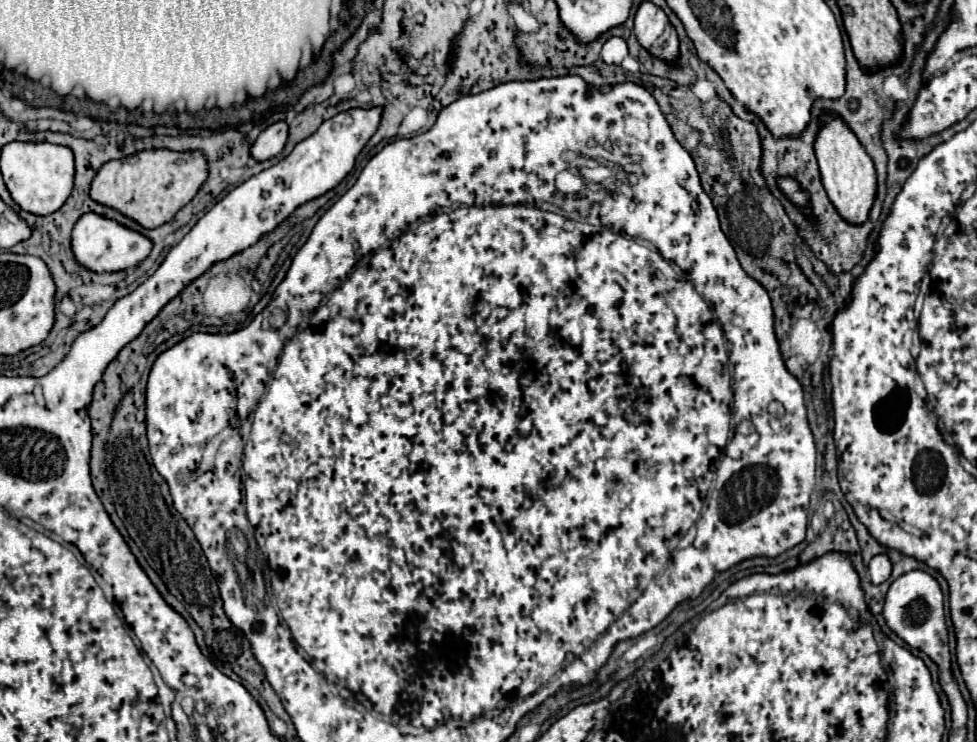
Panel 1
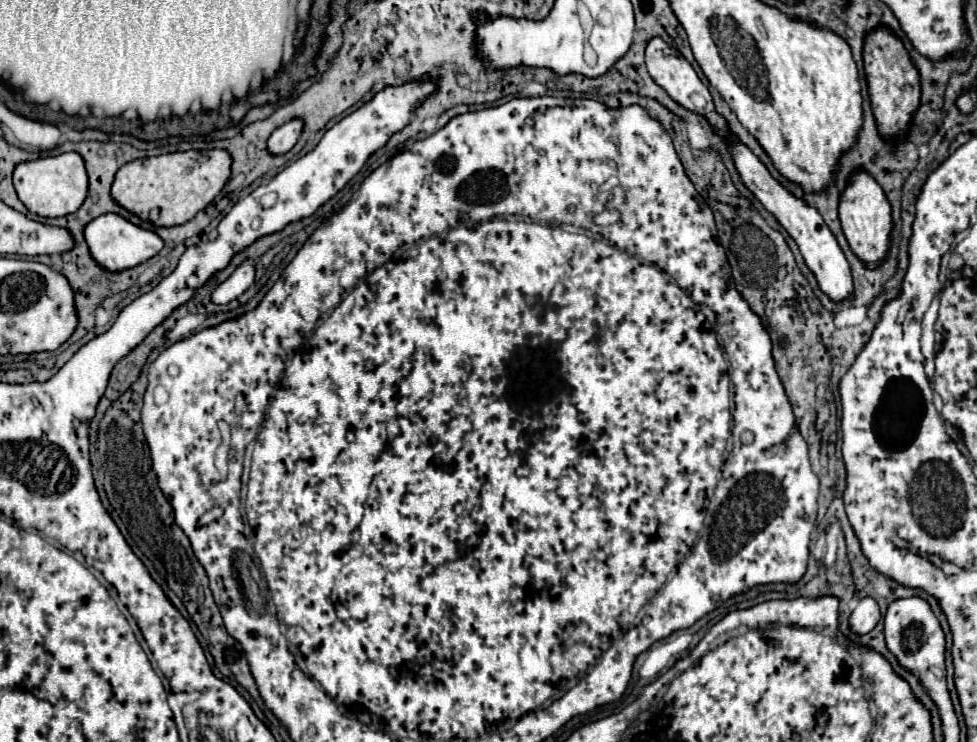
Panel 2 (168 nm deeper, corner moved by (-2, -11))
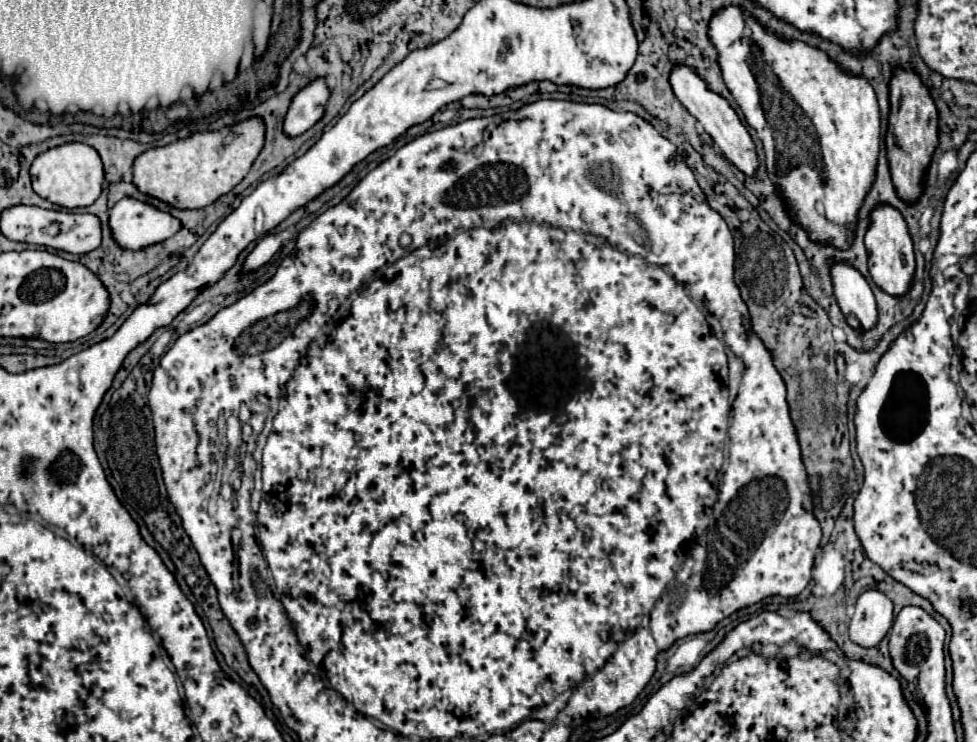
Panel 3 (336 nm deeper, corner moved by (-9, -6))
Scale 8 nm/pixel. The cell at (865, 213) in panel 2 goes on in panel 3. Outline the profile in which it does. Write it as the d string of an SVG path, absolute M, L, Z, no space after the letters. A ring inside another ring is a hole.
M879 203L879 207L875 207L869 213L865 247L869 253L869 273L873 275L873 281L891 295L907 293L913 279L915 255L913 255L913 241L907 231L907 223L895 207L887 207L887 203Z

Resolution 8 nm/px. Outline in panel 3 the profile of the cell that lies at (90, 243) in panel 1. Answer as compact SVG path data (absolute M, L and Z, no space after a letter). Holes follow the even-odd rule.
M125 197L111 209L109 227L119 247L141 251L173 237L181 225L169 213Z

